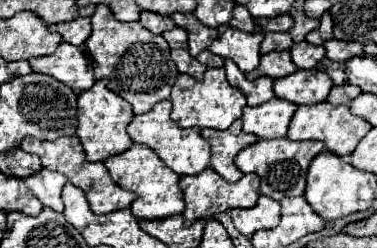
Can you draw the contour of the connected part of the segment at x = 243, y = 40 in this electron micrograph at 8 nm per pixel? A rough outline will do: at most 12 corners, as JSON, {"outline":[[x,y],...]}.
{"outline":[[227,28],[209,52],[243,72],[259,64],[263,32]]}

